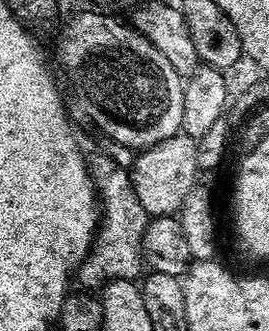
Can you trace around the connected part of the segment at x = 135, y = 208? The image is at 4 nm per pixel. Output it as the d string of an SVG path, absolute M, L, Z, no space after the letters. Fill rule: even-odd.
M105 153L99 155L96 160L91 160L90 170L96 184L96 194L102 204L102 218L92 248L78 268L78 279L80 275L80 283L84 286L81 288L84 289L103 288L111 279L135 280L141 274L140 267L144 263L142 237L150 218L142 201L138 201L138 193L134 193L129 169L119 167Z

